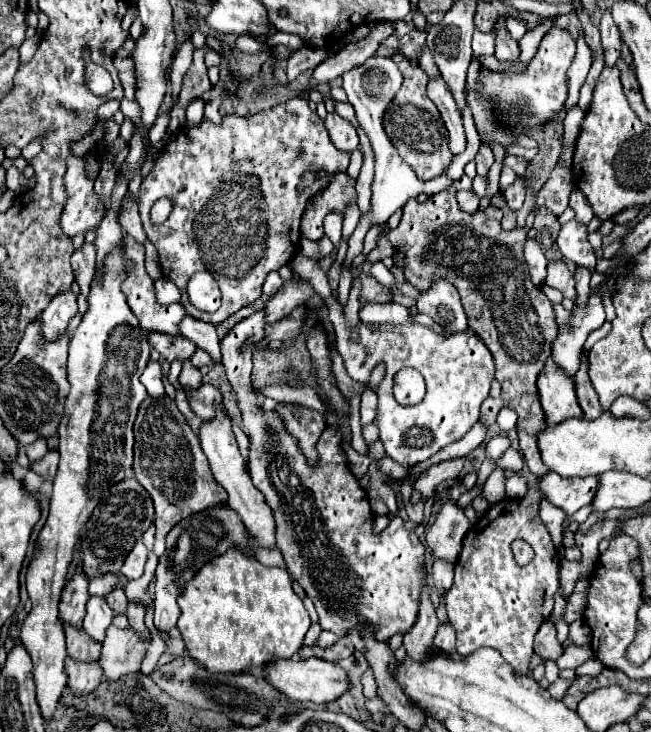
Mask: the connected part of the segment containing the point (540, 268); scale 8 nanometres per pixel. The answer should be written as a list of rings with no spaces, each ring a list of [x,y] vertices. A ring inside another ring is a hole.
[[[535,238],[533,240],[527,240],[525,242],[525,248],[523,248],[523,254],[525,254],[525,262],[529,266],[531,280],[537,286],[541,286],[545,282],[545,274],[547,274],[547,258],[543,254],[541,244]]]

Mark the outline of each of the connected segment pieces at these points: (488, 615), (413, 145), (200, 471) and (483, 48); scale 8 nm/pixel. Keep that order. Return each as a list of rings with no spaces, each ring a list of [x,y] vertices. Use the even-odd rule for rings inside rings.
[[[529,488],[523,498],[517,498],[517,500],[503,498],[499,502],[495,502],[493,506],[489,506],[489,510],[483,514],[483,518],[479,518],[479,522],[467,532],[467,536],[463,540],[463,550],[455,562],[455,582],[445,598],[449,622],[453,624],[453,628],[457,632],[457,652],[461,656],[469,656],[471,652],[475,652],[481,646],[495,648],[495,650],[499,650],[503,660],[507,664],[511,664],[511,668],[519,674],[527,672],[529,660],[533,656],[533,636],[537,634],[541,622],[545,622],[549,618],[549,614],[553,610],[553,596],[559,590],[557,550],[551,542],[547,528],[539,520],[541,498],[543,496],[537,488]],[[515,538],[521,538],[527,544],[531,544],[531,548],[535,552],[535,558],[525,566],[519,566],[513,560],[511,542]]]
[[[399,52],[393,56],[393,60],[403,74],[403,86],[397,92],[395,100],[391,100],[391,108],[387,108],[387,112],[383,114],[383,128],[387,136],[391,136],[391,142],[395,142],[399,156],[403,156],[403,160],[415,170],[419,180],[437,178],[449,166],[453,156],[449,152],[447,128],[441,120],[441,114],[437,106],[427,98],[429,76]]]
[[[147,394],[139,406],[135,420],[135,462],[133,472],[137,482],[151,494],[155,504],[155,546],[153,552],[161,556],[165,552],[167,532],[183,518],[213,508],[217,504],[227,504],[227,492],[215,482],[207,456],[201,450],[199,438],[185,420],[185,416],[175,406],[171,396],[161,396],[155,400]]]
[[[475,28],[473,32],[473,52],[475,54],[493,54],[495,50],[495,30],[481,32]]]

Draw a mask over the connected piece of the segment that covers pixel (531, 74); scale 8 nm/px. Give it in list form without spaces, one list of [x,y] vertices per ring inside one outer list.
[[[551,28],[543,36],[539,50],[527,70],[519,74],[497,74],[481,70],[481,88],[485,94],[495,96],[497,114],[505,124],[515,126],[519,130],[545,126],[563,110],[563,104],[567,100],[567,68],[571,66],[573,58],[575,40],[571,38],[571,34],[567,30]]]

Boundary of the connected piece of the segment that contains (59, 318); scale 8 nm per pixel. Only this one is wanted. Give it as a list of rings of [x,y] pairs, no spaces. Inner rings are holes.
[[[73,292],[55,296],[49,306],[41,312],[41,338],[45,342],[55,342],[67,334],[69,320],[77,314],[77,298]]]

